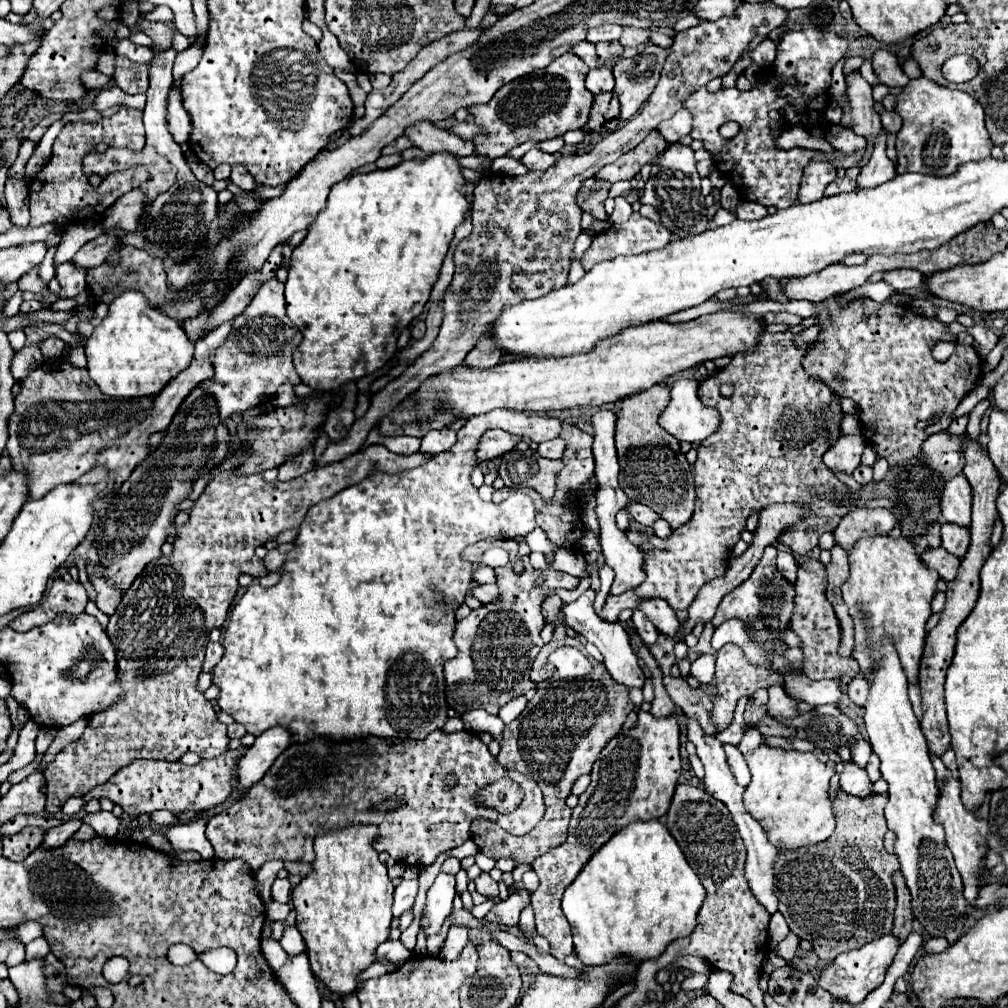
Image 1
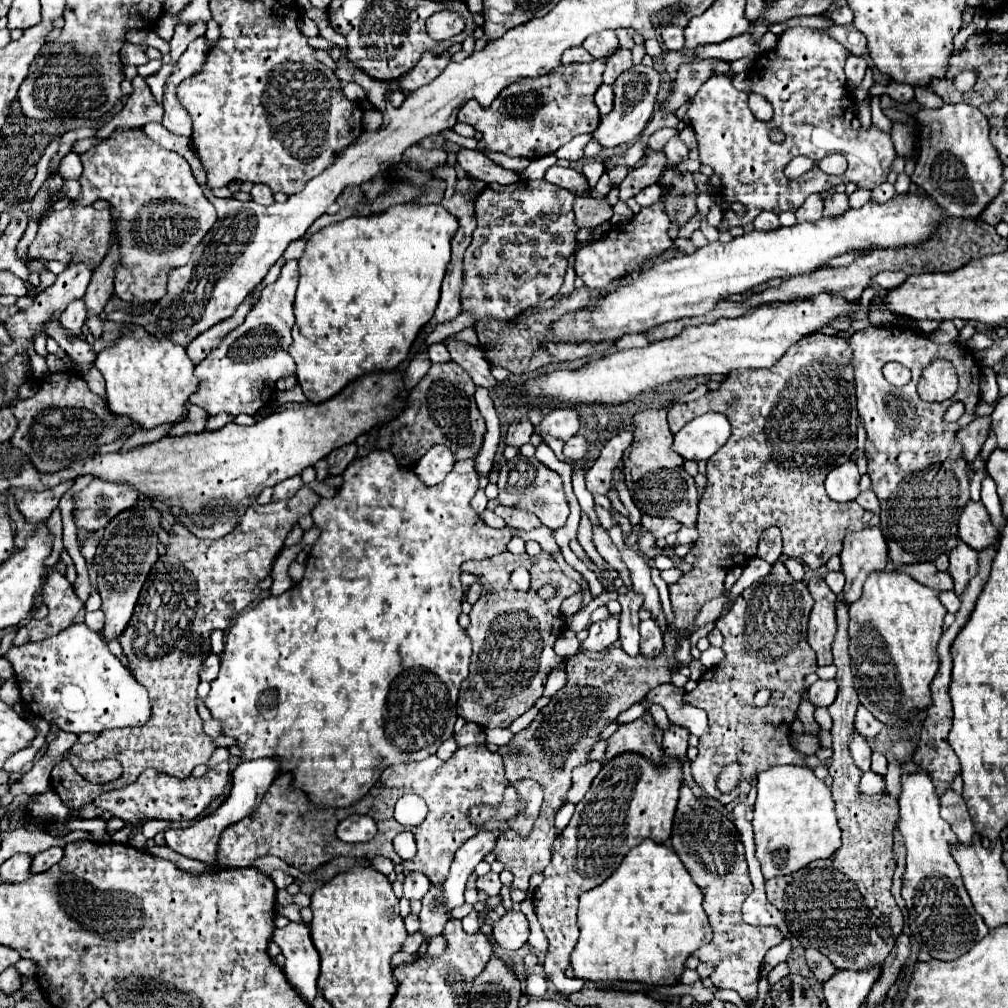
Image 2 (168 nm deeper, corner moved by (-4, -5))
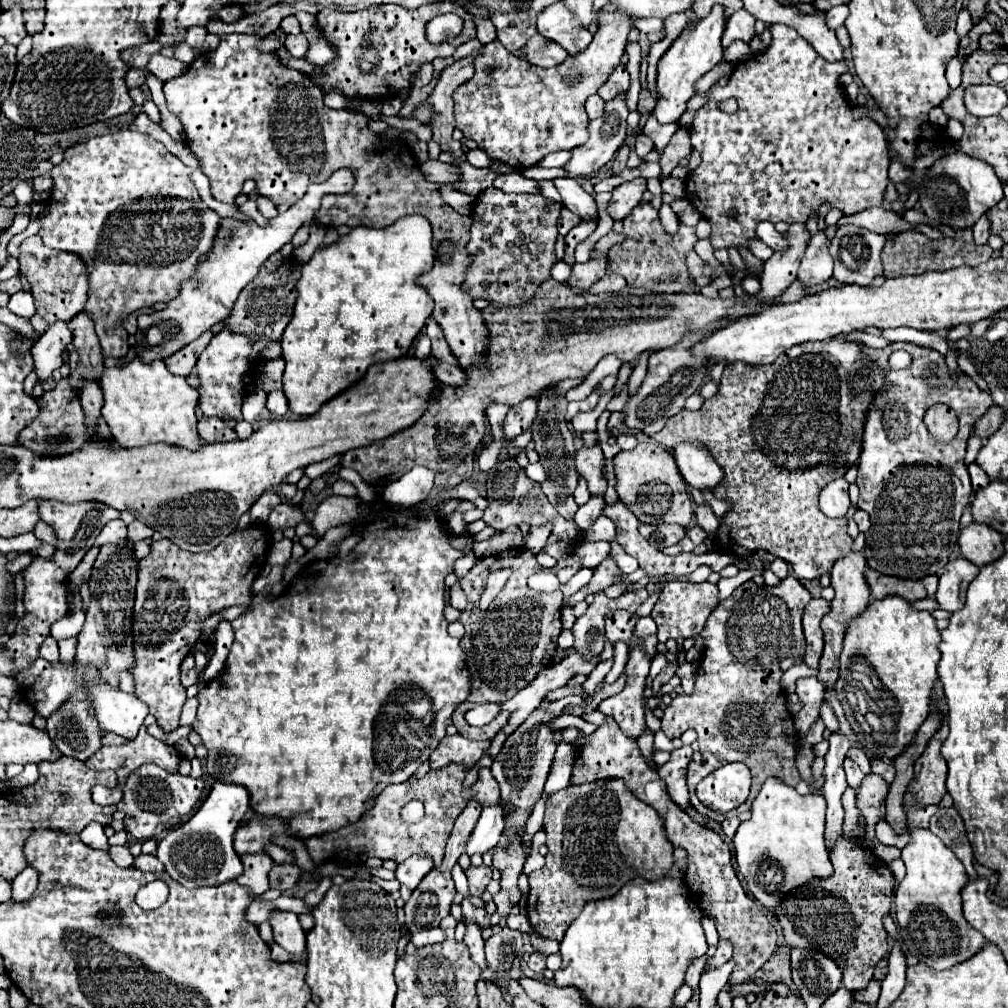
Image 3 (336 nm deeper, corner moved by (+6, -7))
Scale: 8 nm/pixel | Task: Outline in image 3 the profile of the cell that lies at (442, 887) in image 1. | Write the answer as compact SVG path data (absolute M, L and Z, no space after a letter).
M497 803L497 807L483 807L483 813L477 821L477 827L473 829L469 843L467 843L467 853L485 853L495 849L499 843L499 837L503 833L503 807Z

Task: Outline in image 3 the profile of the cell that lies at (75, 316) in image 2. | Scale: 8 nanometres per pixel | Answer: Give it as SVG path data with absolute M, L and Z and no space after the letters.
M53 323L43 337L33 345L31 357L35 363L35 373L39 383L47 381L53 371L57 371L63 365L63 353L67 351L67 345L71 343L71 331L67 323Z

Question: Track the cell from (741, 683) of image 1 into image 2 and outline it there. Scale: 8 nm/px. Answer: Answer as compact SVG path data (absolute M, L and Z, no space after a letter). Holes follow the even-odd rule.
M781 561L773 563L773 569L769 575L755 581L751 587L747 587L733 603L727 615L717 619L715 627L723 633L723 651L725 661L715 665L713 669L707 669L703 677L699 679L697 687L691 693L685 693L685 703L691 703L709 715L709 737L701 739L699 743L699 755L691 763L693 779L699 783L699 787L705 789L707 795L715 797L721 805L731 803L739 793L749 793L749 781L753 773L759 773L771 765L787 765L787 763L799 763L805 765L803 755L795 751L789 743L789 723L797 717L797 707L803 699L803 677L817 669L815 665L815 653L807 643L807 619L809 611L813 607L813 597L805 589L805 583L795 581L785 565ZM767 687L771 689L771 703L765 707L755 707L753 697L755 693ZM729 763L741 765L741 785L729 793L721 793L717 789L717 775L721 773L721 767Z

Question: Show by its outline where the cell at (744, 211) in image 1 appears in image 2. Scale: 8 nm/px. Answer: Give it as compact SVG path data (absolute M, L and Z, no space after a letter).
M763 211L763 213L759 213L759 215L755 217L753 225L755 225L755 229L759 229L759 231L769 231L769 229L777 229L781 223L779 223L779 219L777 219L775 213Z

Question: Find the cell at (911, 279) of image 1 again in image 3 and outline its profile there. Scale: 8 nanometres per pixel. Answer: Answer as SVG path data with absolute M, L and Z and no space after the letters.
M845 225L839 227L833 241L831 241L831 257L835 261L835 271L833 271L833 279L839 283L855 283L855 285L871 285L871 281L883 273L883 265L881 265L881 251L883 251L883 243L885 243L885 235L855 227L855 225Z

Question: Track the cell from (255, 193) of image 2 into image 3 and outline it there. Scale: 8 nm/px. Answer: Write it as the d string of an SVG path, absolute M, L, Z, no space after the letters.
M257 197L257 205L259 205L259 211L263 213L263 217L273 219L273 217L277 215L277 207L275 207L275 203L271 203L271 199L267 199L267 197Z

